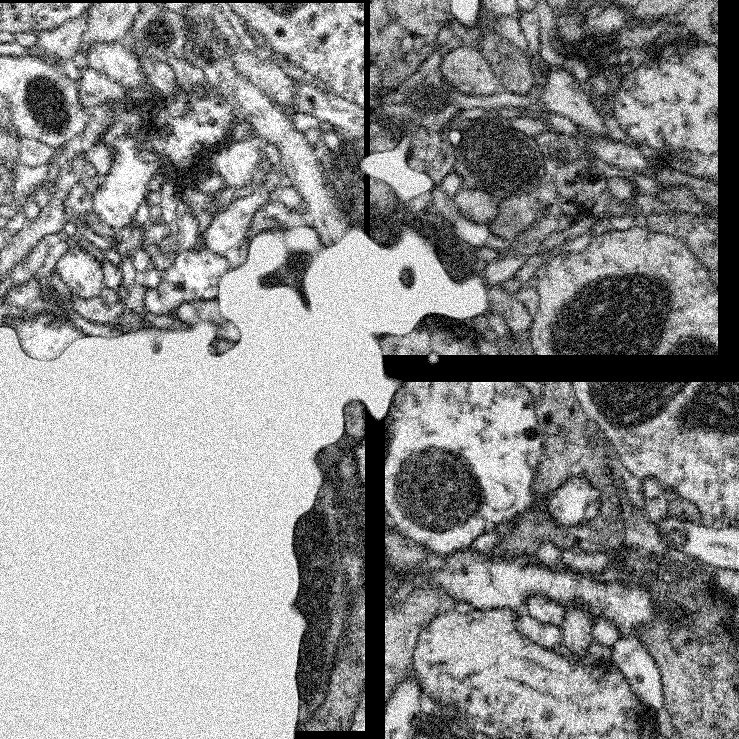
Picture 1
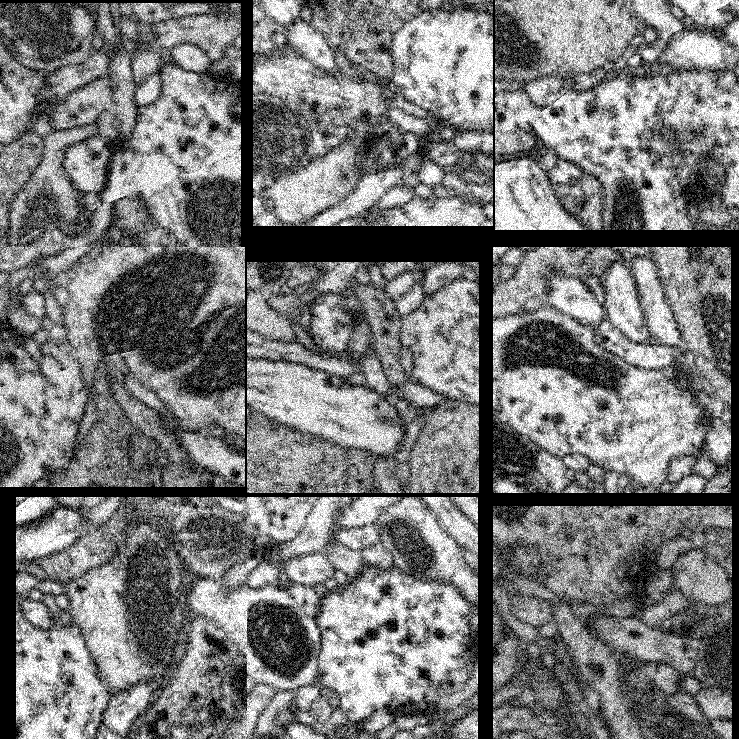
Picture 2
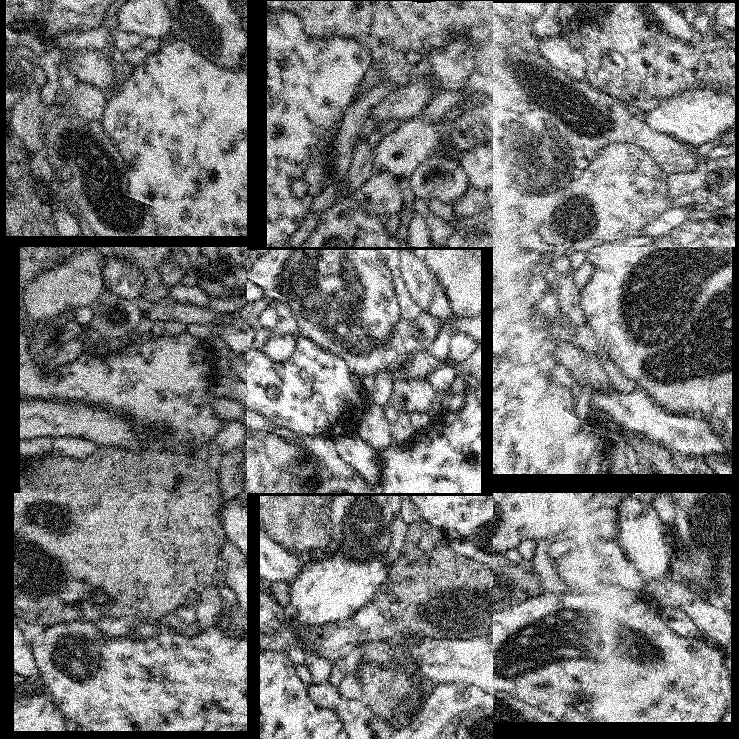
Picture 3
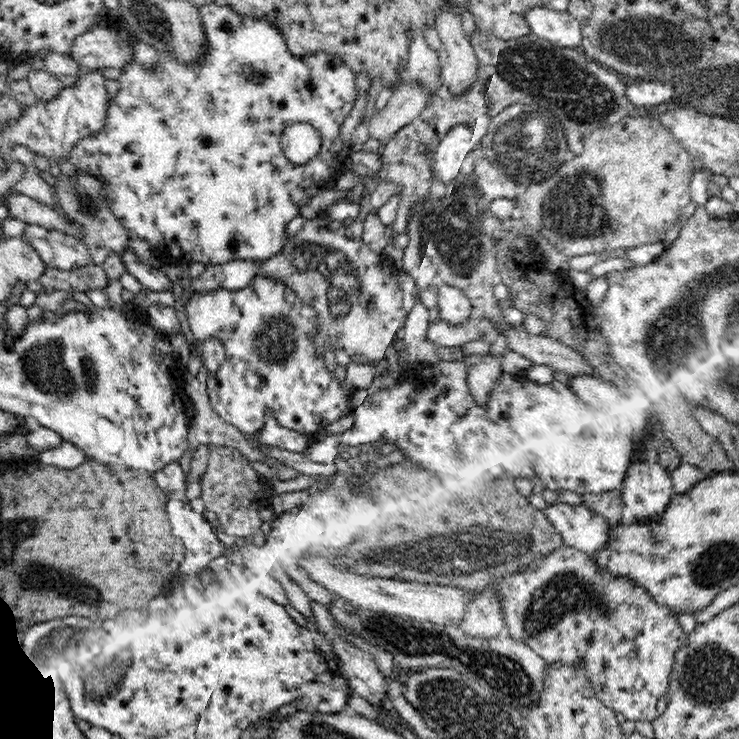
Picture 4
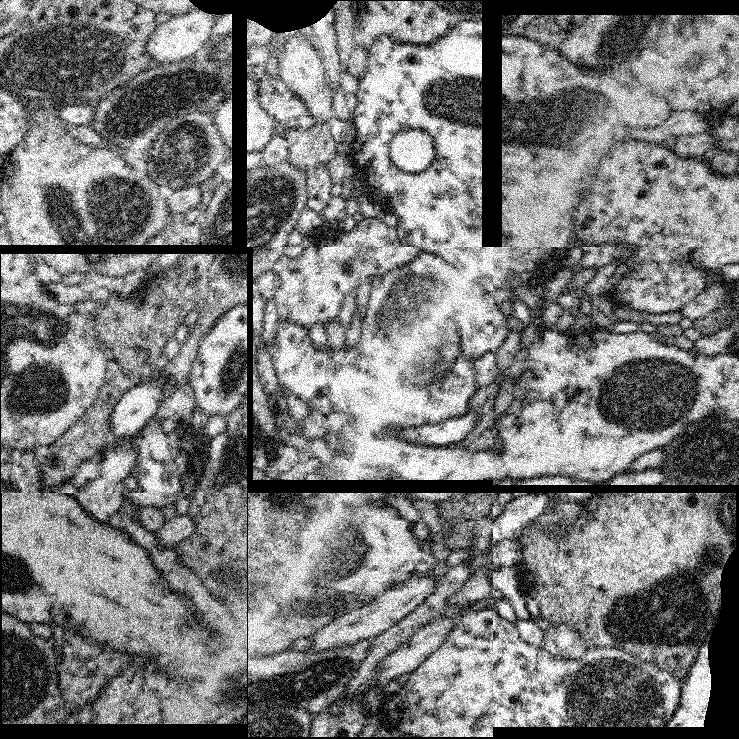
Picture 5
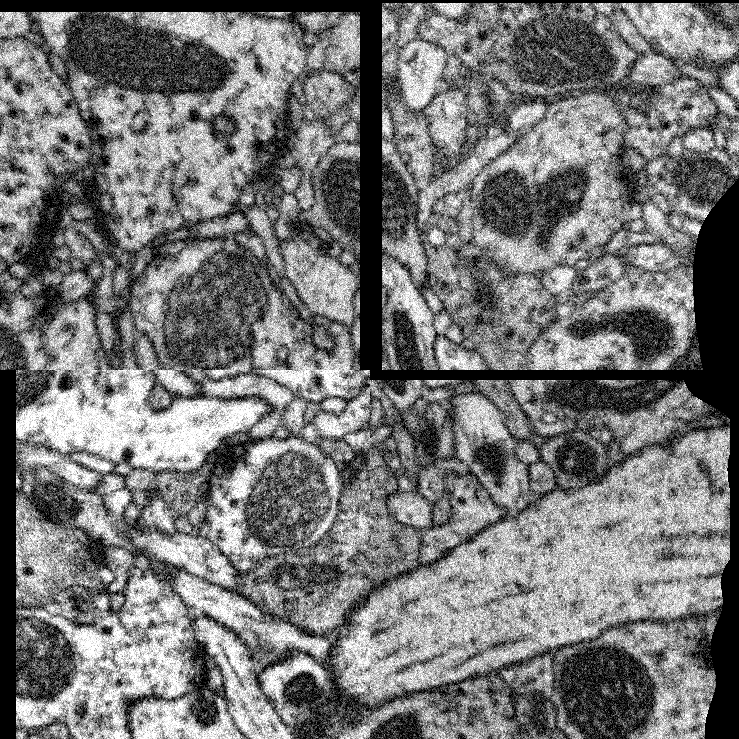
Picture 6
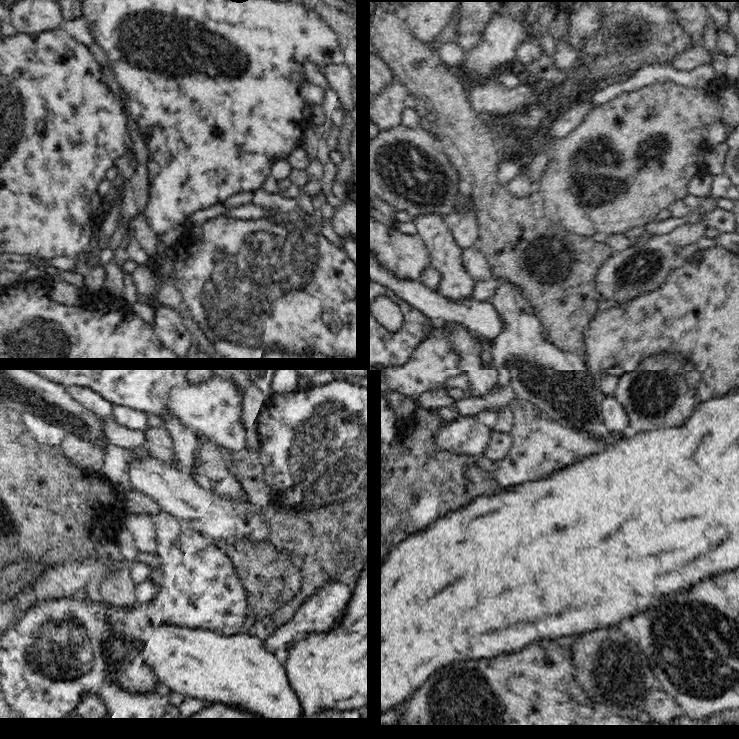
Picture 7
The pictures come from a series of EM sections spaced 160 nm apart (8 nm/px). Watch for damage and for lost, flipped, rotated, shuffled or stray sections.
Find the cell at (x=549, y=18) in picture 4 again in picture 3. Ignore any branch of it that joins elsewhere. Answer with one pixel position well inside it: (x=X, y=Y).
(x=563, y=54)

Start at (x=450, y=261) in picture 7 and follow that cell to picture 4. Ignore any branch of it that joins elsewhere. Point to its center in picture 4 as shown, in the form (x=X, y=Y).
(x=454, y=306)

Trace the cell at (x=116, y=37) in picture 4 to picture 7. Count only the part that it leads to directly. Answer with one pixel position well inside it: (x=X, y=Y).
(x=33, y=16)

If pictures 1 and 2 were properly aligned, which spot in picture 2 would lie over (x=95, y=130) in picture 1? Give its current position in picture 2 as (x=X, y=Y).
(x=325, y=654)

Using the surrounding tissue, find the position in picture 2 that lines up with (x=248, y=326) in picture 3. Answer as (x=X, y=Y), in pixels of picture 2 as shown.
(x=433, y=289)

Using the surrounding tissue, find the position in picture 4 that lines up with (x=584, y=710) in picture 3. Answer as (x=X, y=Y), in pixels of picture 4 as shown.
(x=582, y=670)

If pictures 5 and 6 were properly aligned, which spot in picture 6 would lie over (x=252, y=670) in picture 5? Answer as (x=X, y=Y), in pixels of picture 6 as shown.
(x=341, y=638)

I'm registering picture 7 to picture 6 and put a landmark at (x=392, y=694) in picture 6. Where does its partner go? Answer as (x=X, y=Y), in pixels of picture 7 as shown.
(x=453, y=650)

